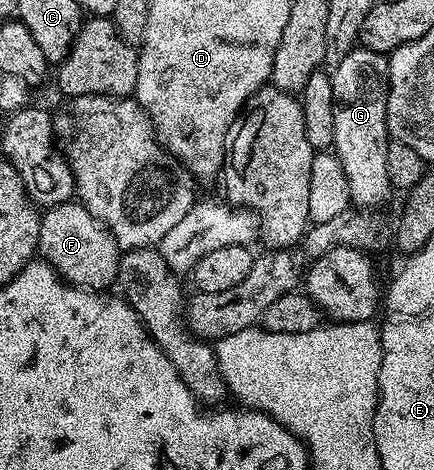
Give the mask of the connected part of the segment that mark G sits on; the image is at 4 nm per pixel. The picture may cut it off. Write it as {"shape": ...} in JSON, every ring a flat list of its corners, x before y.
{"shape":[[360,47,352,49,338,65,332,66,333,98,335,99,335,139,332,152,337,154,339,163,347,175,349,200,357,207,377,207,391,193,387,175,387,147,391,140,387,119,387,95,389,94,389,59,386,54,376,53]]}

